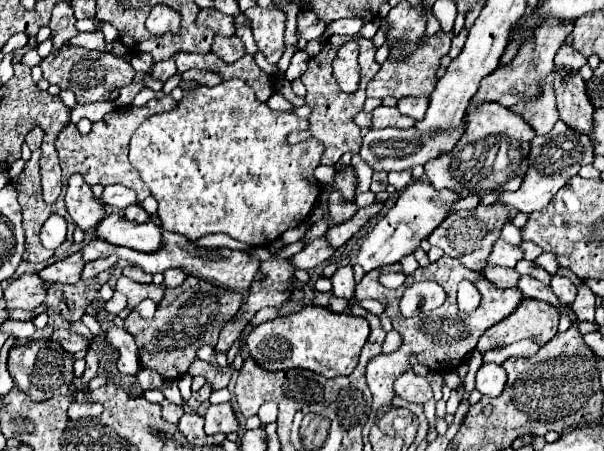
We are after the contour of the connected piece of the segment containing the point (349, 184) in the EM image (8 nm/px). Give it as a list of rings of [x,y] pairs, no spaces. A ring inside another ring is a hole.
[[[346,169],[344,173],[336,175],[336,187],[342,191],[342,195],[346,199],[354,199],[356,197],[356,177],[354,177],[352,169]]]

